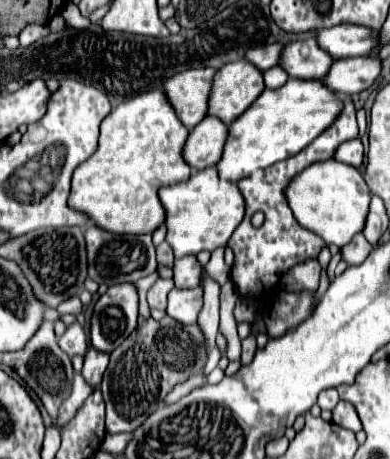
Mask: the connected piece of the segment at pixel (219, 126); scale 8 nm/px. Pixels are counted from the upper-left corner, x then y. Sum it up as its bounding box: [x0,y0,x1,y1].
[183,116,227,170]

